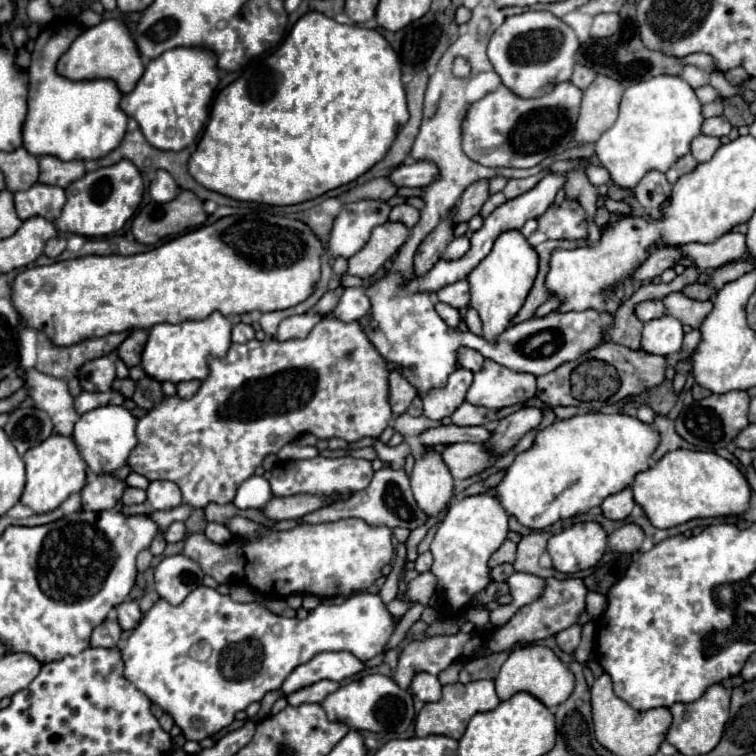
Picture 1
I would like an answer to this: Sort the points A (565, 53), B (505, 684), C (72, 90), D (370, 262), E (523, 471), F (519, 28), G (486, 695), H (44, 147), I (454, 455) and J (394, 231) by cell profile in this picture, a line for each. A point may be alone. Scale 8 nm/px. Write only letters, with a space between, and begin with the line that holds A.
A F
B
C H
D J
E
G
I

